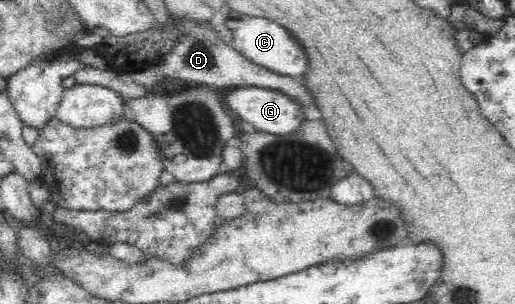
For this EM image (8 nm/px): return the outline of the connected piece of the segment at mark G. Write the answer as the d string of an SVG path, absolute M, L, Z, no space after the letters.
M235 87L225 92L223 96L227 96L222 98L227 111L235 118L253 125L259 132L291 134L291 132L297 132L297 128L301 128L303 120L306 119L299 101L281 91L265 87Z

